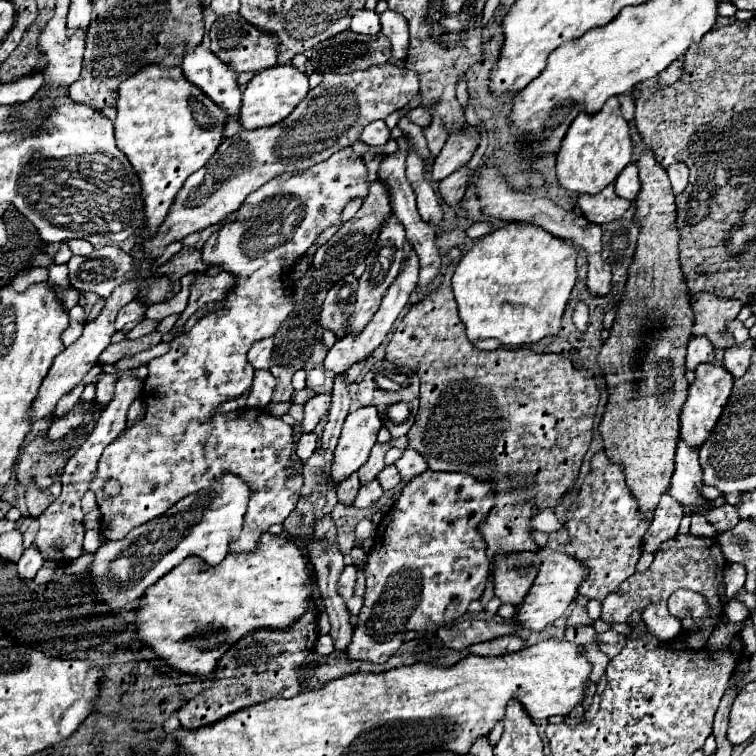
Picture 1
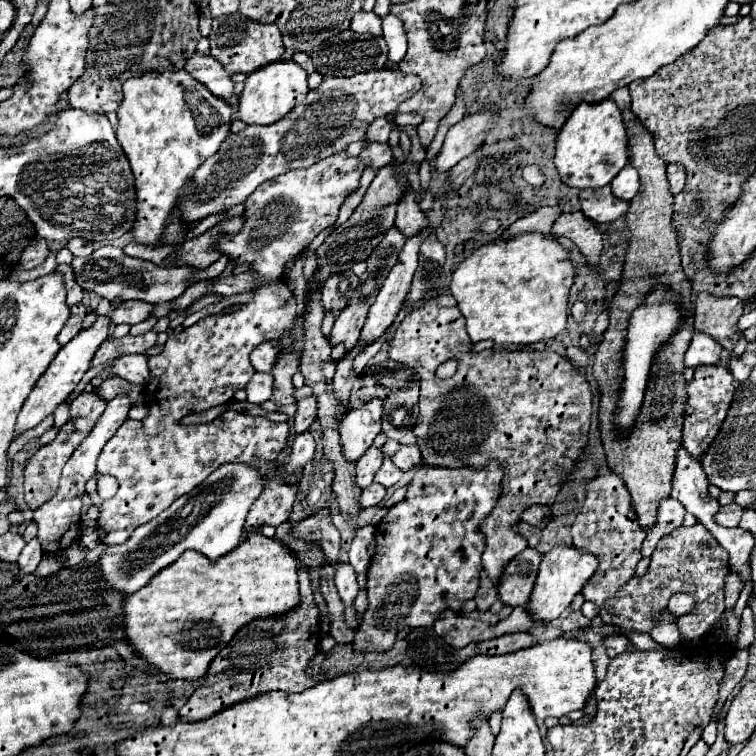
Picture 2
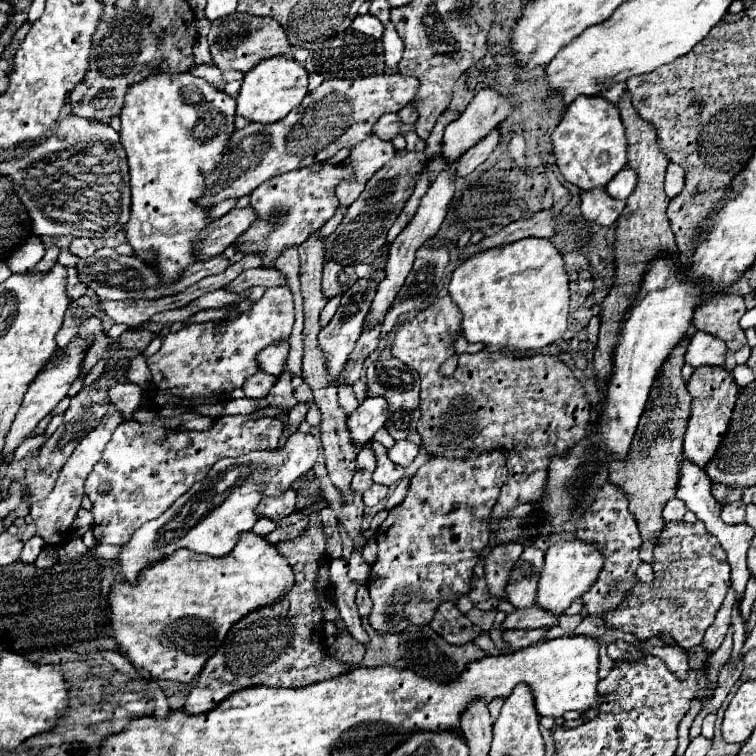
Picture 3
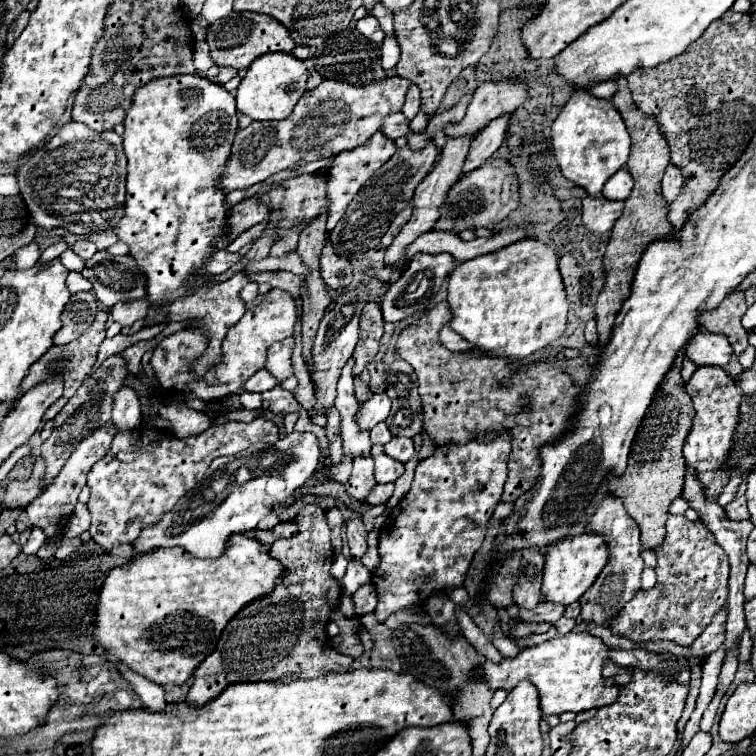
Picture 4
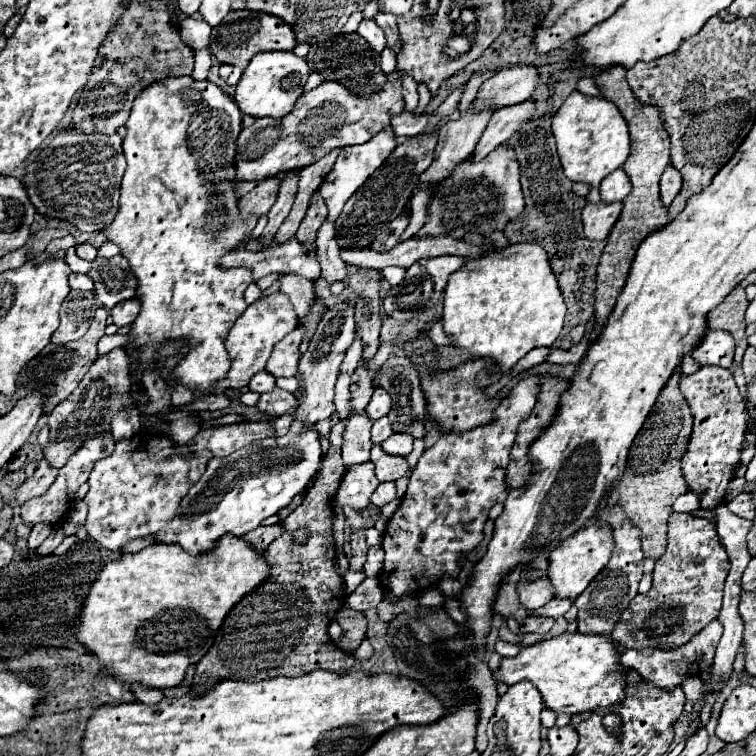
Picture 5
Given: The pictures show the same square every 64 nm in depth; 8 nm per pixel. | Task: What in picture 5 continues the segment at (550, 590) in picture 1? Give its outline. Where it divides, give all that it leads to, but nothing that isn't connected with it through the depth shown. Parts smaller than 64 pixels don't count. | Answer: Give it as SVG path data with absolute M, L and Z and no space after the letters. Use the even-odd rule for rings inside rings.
M590 524L588 528L582 528L572 536L572 540L566 540L552 552L550 560L550 582L554 586L556 598L576 598L584 592L584 588L592 582L592 578L608 564L610 554L614 550L614 536L612 530L606 524Z

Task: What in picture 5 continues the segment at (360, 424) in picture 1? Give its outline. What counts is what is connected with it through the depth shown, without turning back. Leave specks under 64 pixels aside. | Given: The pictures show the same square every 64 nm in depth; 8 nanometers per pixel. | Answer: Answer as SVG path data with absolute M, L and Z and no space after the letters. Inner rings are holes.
M376 386L372 398L370 398L368 406L366 406L366 414L368 414L372 420L378 420L378 418L382 418L382 416L386 416L386 414L390 412L390 406L392 406L390 394L388 394L384 388Z

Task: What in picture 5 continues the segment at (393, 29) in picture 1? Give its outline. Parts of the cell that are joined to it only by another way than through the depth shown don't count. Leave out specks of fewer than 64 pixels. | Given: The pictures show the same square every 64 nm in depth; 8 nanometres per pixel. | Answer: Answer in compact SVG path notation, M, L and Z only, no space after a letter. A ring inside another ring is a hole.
M388 48L380 54L380 67L386 76L390 76L396 70L396 56Z

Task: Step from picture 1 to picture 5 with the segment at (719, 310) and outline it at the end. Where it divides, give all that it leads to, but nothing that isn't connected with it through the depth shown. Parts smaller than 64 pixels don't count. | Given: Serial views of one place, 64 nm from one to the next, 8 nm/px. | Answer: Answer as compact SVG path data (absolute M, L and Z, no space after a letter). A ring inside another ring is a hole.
M738 286L720 306L716 306L712 312L708 312L708 326L714 330L728 330L732 332L736 340L736 356L734 362L742 362L742 354L748 348L746 342L746 322L744 322L744 312L748 308L748 298L742 286Z

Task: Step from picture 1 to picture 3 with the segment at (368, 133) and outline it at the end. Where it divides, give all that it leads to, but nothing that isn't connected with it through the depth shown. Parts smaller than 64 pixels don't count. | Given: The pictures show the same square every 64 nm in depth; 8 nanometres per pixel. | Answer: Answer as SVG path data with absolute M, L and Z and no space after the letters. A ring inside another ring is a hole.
M384 114L378 122L376 128L372 130L376 136L380 136L382 140L392 140L394 136L398 136L402 130L402 120L398 114Z

